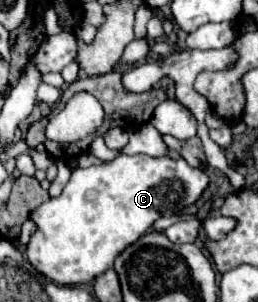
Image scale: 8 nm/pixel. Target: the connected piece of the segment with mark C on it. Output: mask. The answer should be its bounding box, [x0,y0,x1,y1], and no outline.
[27,153,209,285]

